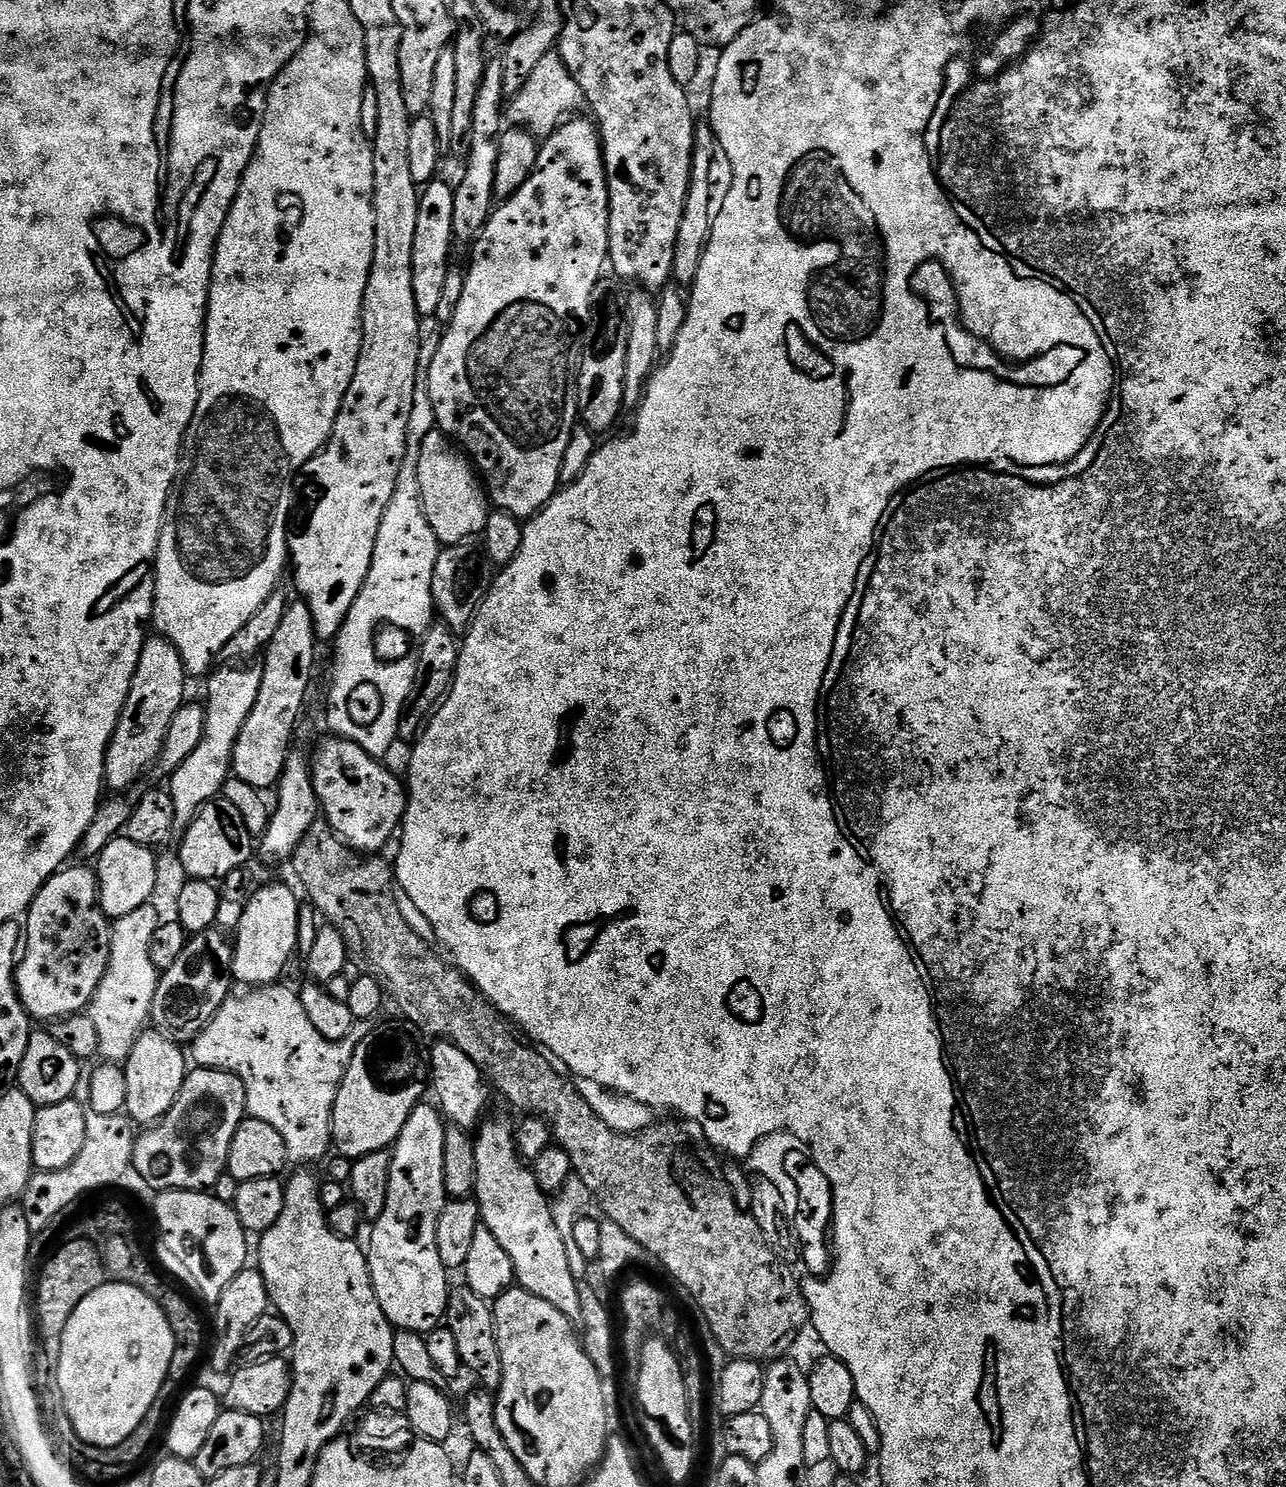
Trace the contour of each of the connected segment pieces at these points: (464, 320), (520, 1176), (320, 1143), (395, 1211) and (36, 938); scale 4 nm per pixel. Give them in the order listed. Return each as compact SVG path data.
M572 118L567 122L561 123L547 139L540 144L540 153L538 154L538 162L536 169L532 172L532 176L522 186L522 190L518 190L509 200L503 201L492 212L488 221L484 224L479 235L471 245L472 261L466 264L464 273L464 289L462 290L462 302L458 302L458 310L454 310L454 318L443 329L440 336L440 345L434 354L434 362L430 362L430 374L428 375L428 385L430 386L430 402L434 406L434 414L436 415L436 428L443 432L445 436L451 438L467 455L470 457L477 473L481 476L485 486L486 494L489 501L502 512L509 513L511 516L519 520L531 519L536 513L540 512L552 500L560 486L560 472L562 466L562 454L566 454L566 442L570 442L570 434L572 429L578 424L578 409L576 406L576 373L578 371L578 357L582 352L582 333L585 323L590 314L590 294L594 294L594 286L606 272L608 259L608 179L604 173L604 149L600 142L600 134L597 125L591 119L580 120L582 118Z
M485 1119L479 1125L474 1136L474 1166L476 1167L476 1187L474 1189L474 1199L480 1206L480 1218L483 1227L498 1238L502 1250L510 1254L510 1262L516 1271L514 1280L519 1287L529 1291L530 1294L537 1295L545 1302L550 1302L555 1310L560 1310L571 1322L580 1319L580 1299L578 1290L580 1284L572 1271L574 1265L570 1263L568 1254L569 1248L566 1246L565 1237L558 1234L558 1226L554 1226L554 1214L549 1197L541 1191L538 1186L531 1167L516 1151L516 1144L513 1140L513 1125L507 1124L504 1120Z
M277 982L261 987L259 990L252 990L249 996L244 996L241 1000L230 998L217 1010L212 1021L207 1024L203 1030L195 1036L191 1041L190 1060L197 1068L221 1068L224 1072L232 1072L240 1079L242 1086L246 1090L246 1106L248 1107L247 1115L253 1120L261 1120L267 1122L269 1126L274 1126L274 1130L278 1130L278 1134L282 1134L282 1142L286 1142L286 1150L288 1151L289 1161L298 1163L300 1166L312 1166L315 1160L323 1161L329 1155L332 1143L332 1107L336 1101L336 1095L340 1089L340 1083L344 1077L344 1072L348 1069L350 1058L354 1054L356 1047L362 1042L362 1038L366 1038L372 1033L373 1025L367 1020L357 1020L352 1025L350 1034L346 1034L346 1038L341 1040L327 1040L322 1038L322 1034L318 1034L318 1030L314 1030L314 1026L310 1022L310 1018L306 1018L306 1010L302 1010L302 1002L299 995L295 991L291 992L288 988L283 988L283 983Z
M421 1102L406 1118L400 1136L390 1149L392 1161L386 1190L386 1206L382 1214L371 1225L372 1237L366 1243L368 1269L372 1279L372 1289L382 1306L382 1314L391 1322L393 1329L401 1332L427 1334L441 1327L448 1315L449 1269L438 1258L438 1218L446 1203L444 1179L442 1178L442 1154L444 1153L445 1121L441 1113L431 1103Z
M65 866L52 875L40 888L26 913L26 939L22 944L22 959L16 965L16 993L33 1021L55 1022L66 1016L83 1013L98 990L98 982L106 974L110 962L112 924L100 908L100 892L96 888L96 873L91 867Z

